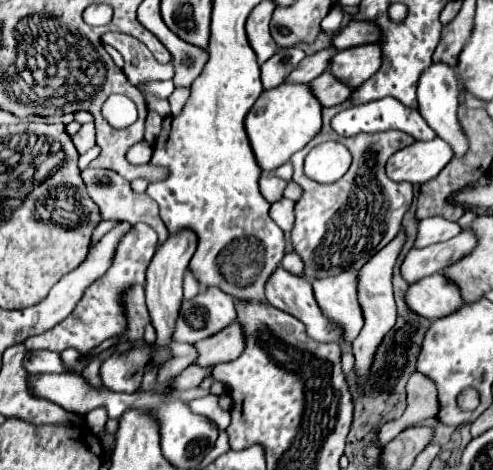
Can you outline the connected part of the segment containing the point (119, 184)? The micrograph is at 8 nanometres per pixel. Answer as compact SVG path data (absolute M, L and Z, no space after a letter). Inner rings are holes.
M87 167L85 171L81 171L81 177L83 177L83 183L85 183L85 187L87 187L89 197L97 203L103 221L109 221L109 219L123 219L123 221L127 221L127 223L139 223L139 221L145 221L147 225L151 225L151 227L157 231L157 235L159 235L159 243L163 243L163 241L167 239L169 231L167 231L165 223L163 223L161 217L159 217L157 203L155 203L151 197L143 195L143 193L141 193L141 195L133 193L131 187L129 187L129 181L125 181L123 177L119 177L115 171L91 169L91 167ZM103 177L109 177L109 183L103 185Z

